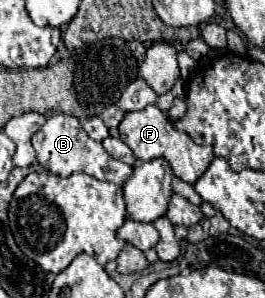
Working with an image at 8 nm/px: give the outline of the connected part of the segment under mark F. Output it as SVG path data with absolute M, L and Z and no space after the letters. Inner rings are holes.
M150 105L142 111L132 111L126 113L122 123L120 123L120 139L132 149L134 157L140 161L152 161L156 157L162 157L170 163L172 173L186 181L186 183L196 183L200 179L200 175L208 169L208 165L214 159L212 147L204 147L204 145L196 145L186 133L180 133L172 127L172 123L168 121L168 115L164 111L160 111L156 105Z

